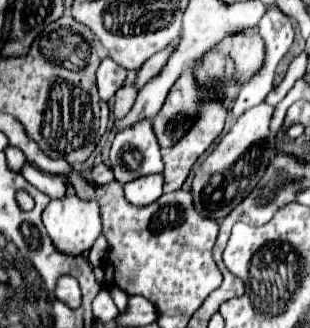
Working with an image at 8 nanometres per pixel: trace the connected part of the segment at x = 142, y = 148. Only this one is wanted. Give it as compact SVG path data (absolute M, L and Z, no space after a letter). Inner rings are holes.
M142 119L116 133L110 149L110 163L116 173L116 181L120 183L134 181L148 173L160 173L164 169L160 145L150 119Z

